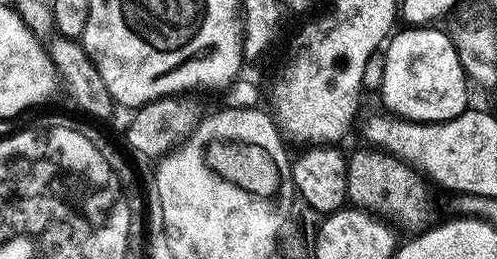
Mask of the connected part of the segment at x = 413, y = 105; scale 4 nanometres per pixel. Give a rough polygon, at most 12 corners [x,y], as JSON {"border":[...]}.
{"border":[[401,27],[378,96],[401,120],[469,111],[447,31]]}

